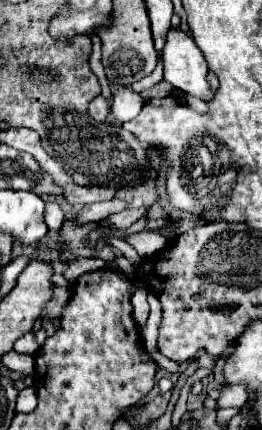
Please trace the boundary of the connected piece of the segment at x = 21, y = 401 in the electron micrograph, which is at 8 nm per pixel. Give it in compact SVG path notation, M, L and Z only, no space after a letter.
M23 388L17 396L17 412L33 412L37 406L35 388Z

